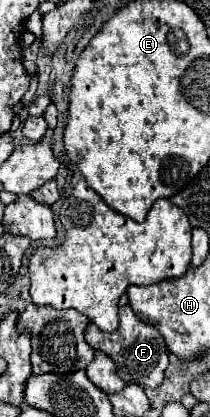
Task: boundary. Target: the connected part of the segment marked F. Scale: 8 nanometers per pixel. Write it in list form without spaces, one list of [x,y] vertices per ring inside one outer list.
[[[129,305],[119,307],[119,329],[111,333],[101,331],[95,323],[89,323],[85,329],[85,341],[95,349],[109,355],[117,365],[117,375],[125,383],[137,383],[141,387],[159,387],[165,377],[165,367],[169,365],[169,353],[165,347],[165,341],[161,339],[161,333],[157,327],[137,319],[133,309]]]

